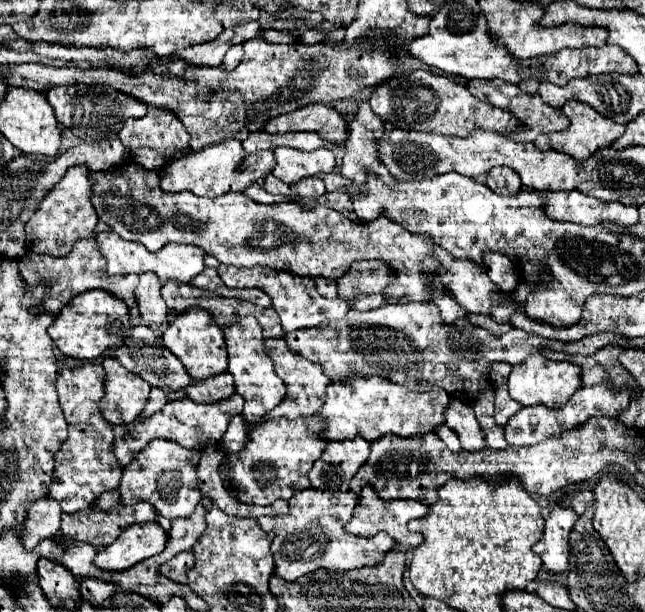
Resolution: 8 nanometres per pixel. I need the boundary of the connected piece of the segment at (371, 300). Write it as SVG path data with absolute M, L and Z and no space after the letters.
M376 294L376 296L366 296L366 298L360 298L360 300L352 302L352 308L356 308L356 310L372 310L372 308L378 308L382 302L386 302L386 298L382 294Z

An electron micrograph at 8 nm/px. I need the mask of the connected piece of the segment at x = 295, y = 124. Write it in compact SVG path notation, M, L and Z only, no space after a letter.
M310 104L290 114L272 118L264 130L270 134L286 132L318 132L330 144L344 144L348 136L348 122L338 110L326 104Z

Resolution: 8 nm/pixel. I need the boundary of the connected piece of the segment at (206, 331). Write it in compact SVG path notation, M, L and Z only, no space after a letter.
M190 308L188 312L178 314L176 320L164 332L162 340L164 340L164 346L184 364L186 372L194 380L206 380L210 376L226 372L226 368L228 368L224 332L214 324L212 316L202 308Z

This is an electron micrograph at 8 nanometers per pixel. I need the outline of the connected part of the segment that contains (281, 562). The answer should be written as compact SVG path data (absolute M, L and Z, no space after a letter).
M308 488L302 492L296 492L288 504L288 514L281 516L262 516L257 519L259 526L265 532L275 534L272 542L272 554L274 554L274 566L276 576L284 580L296 580L308 572L314 572L318 568L326 570L354 570L362 566L376 566L382 564L384 556L394 550L396 542L390 534L378 532L372 538L362 538L354 534L344 532L344 524L350 520L356 494L351 490L345 492L321 491L316 488Z

